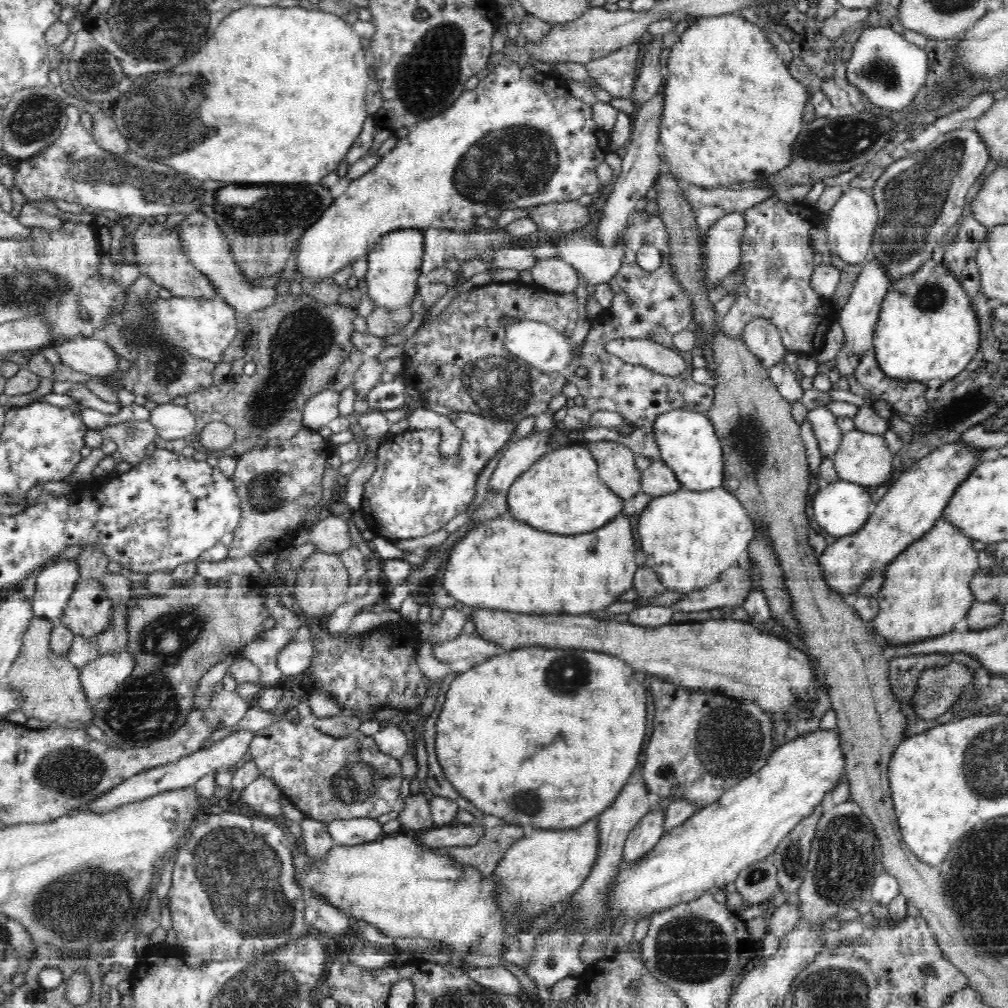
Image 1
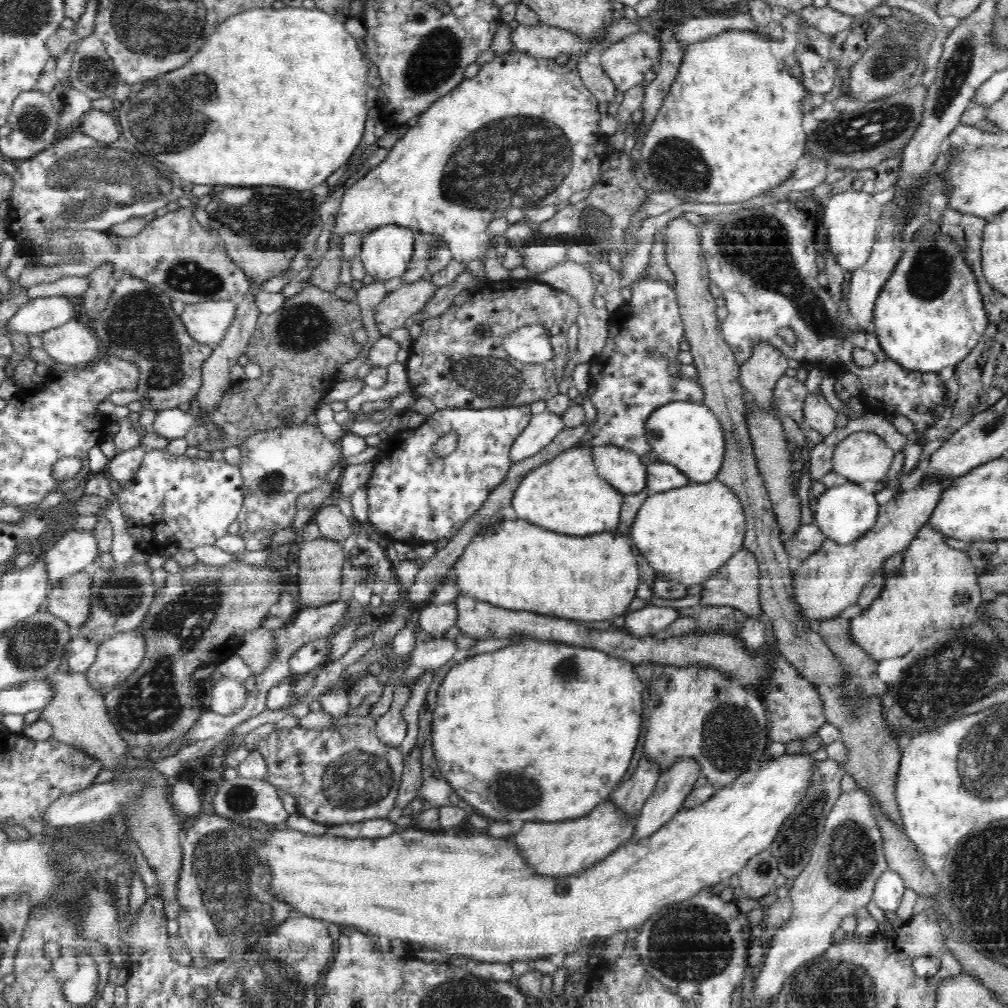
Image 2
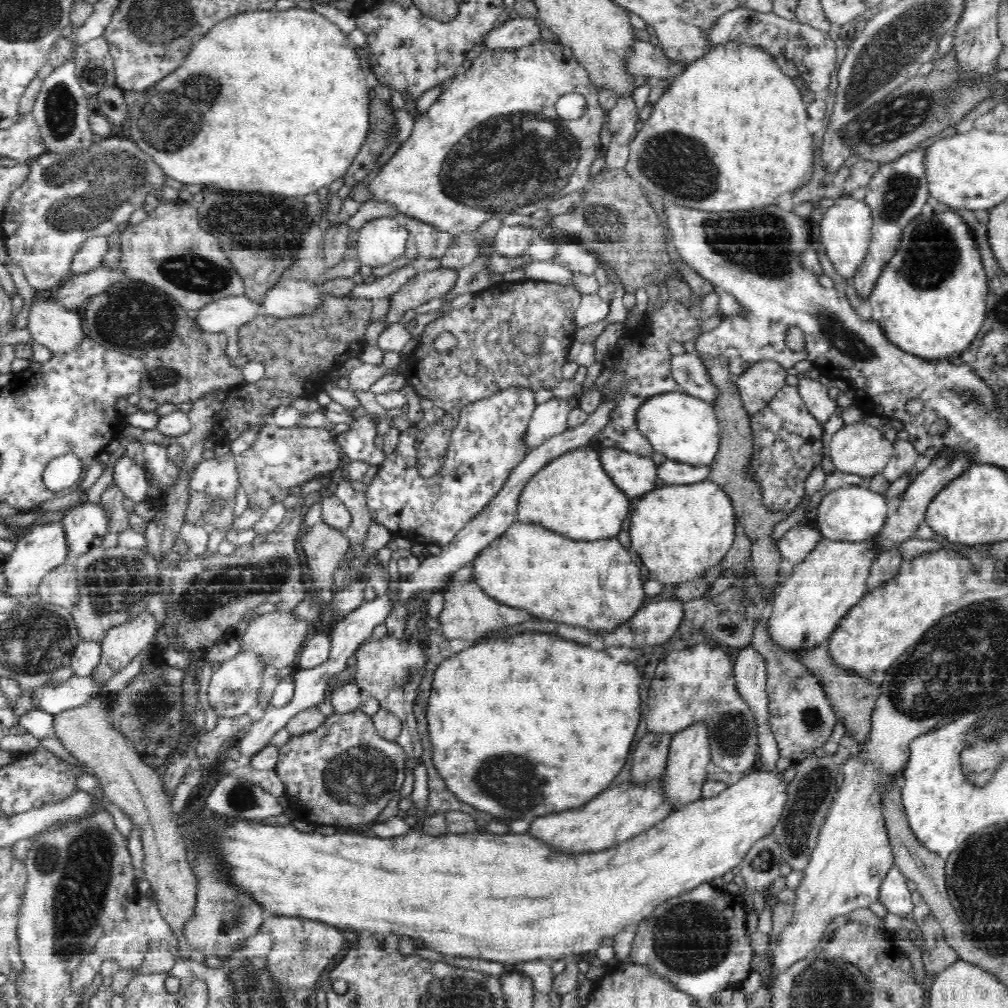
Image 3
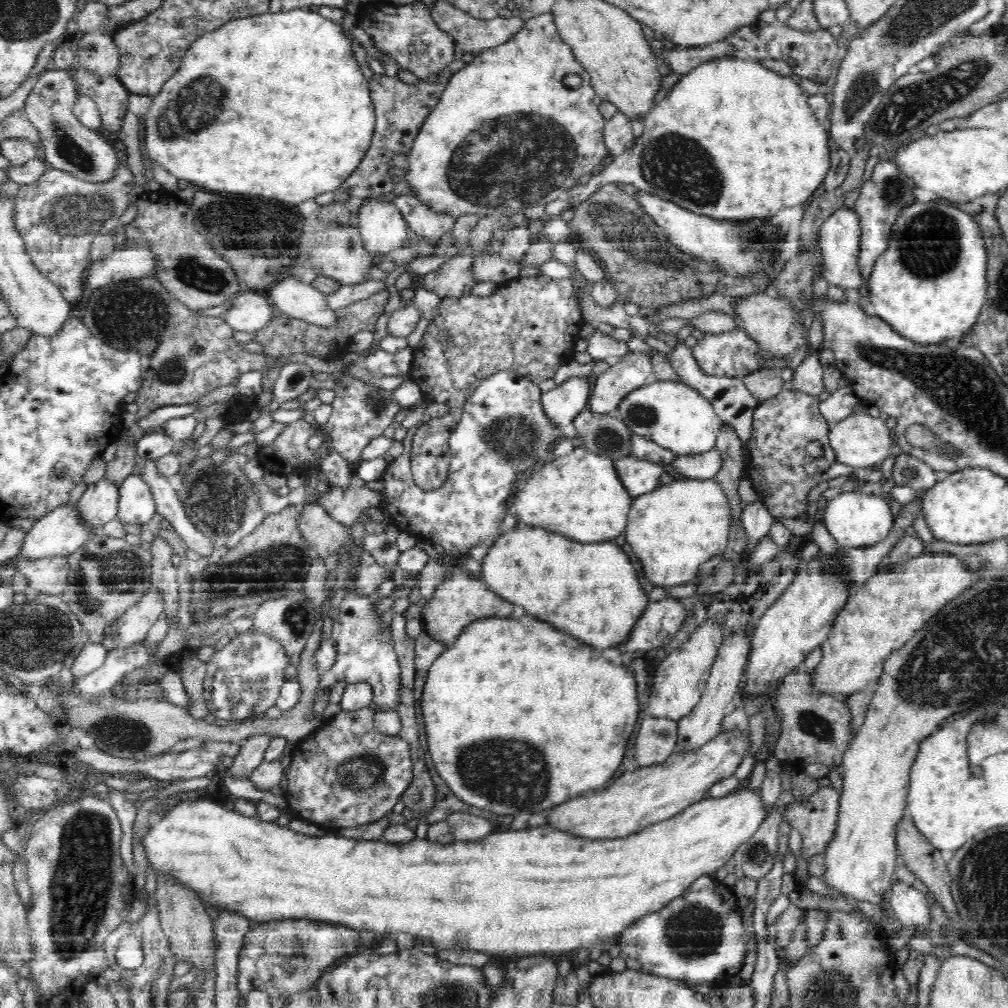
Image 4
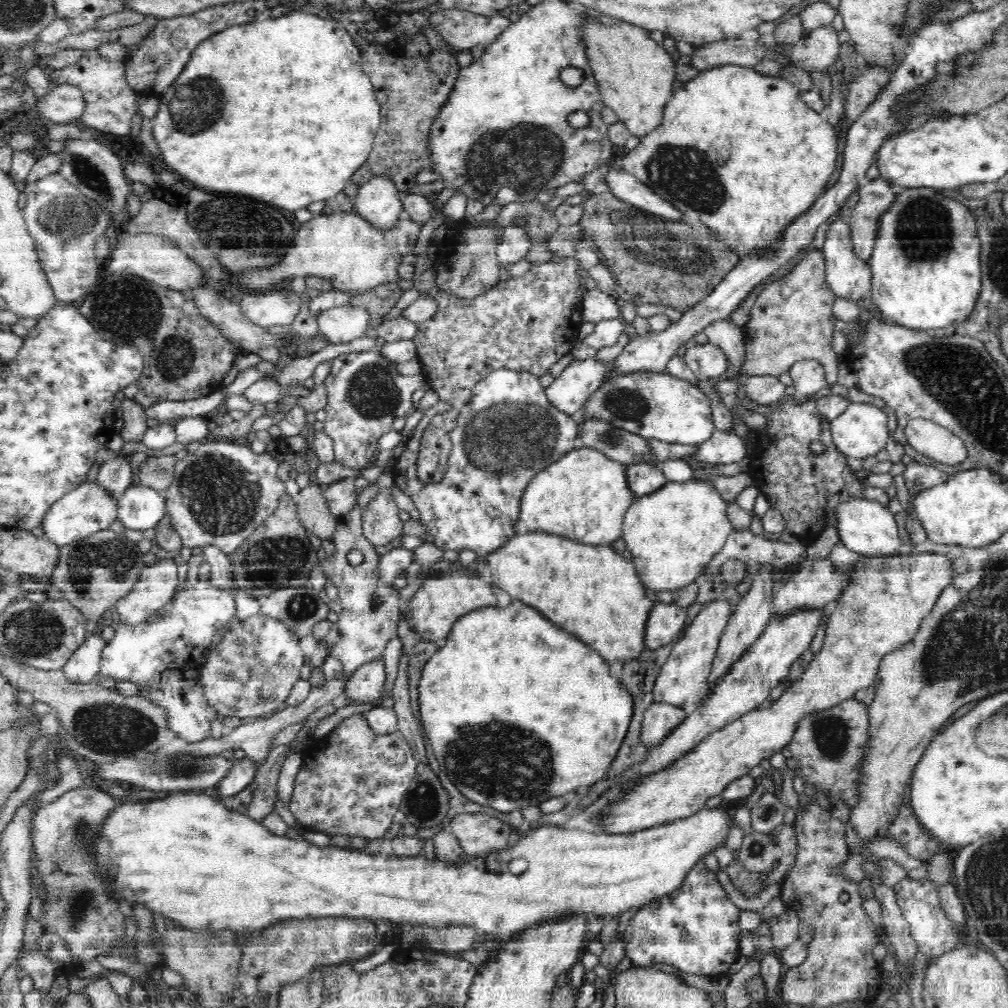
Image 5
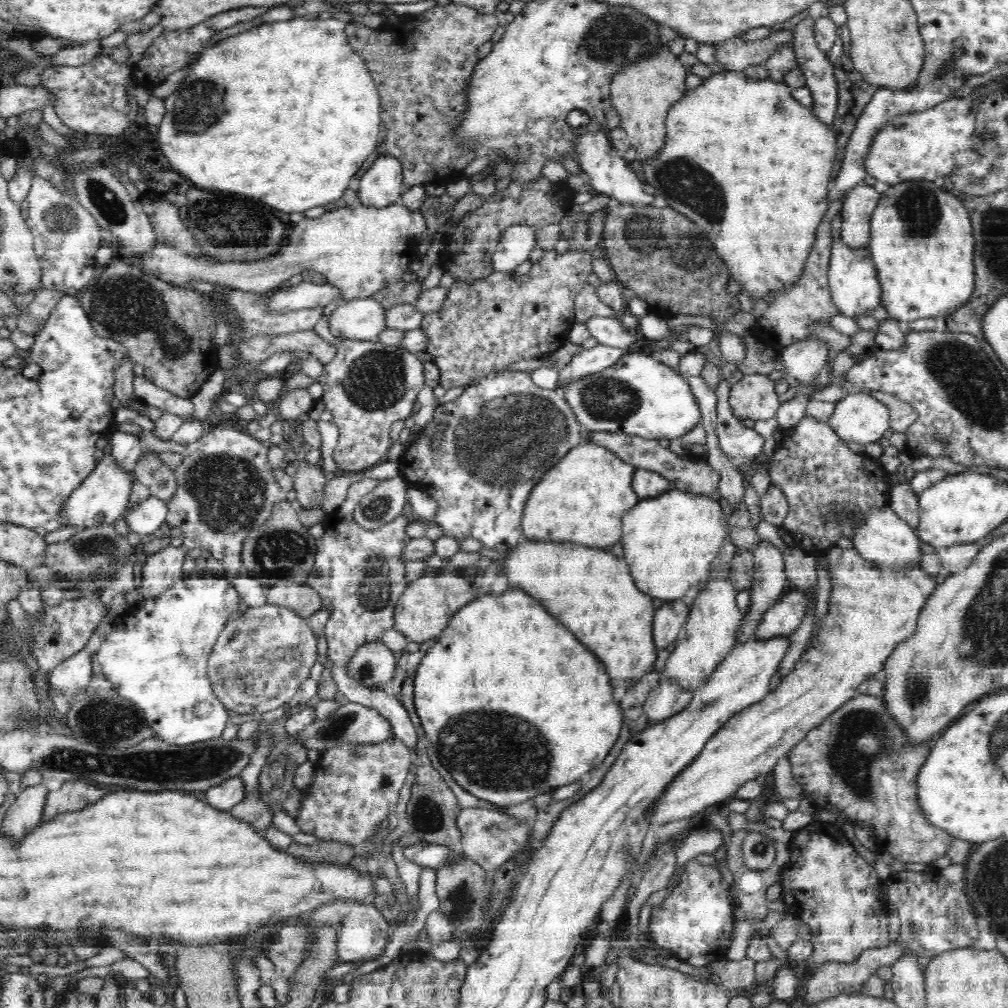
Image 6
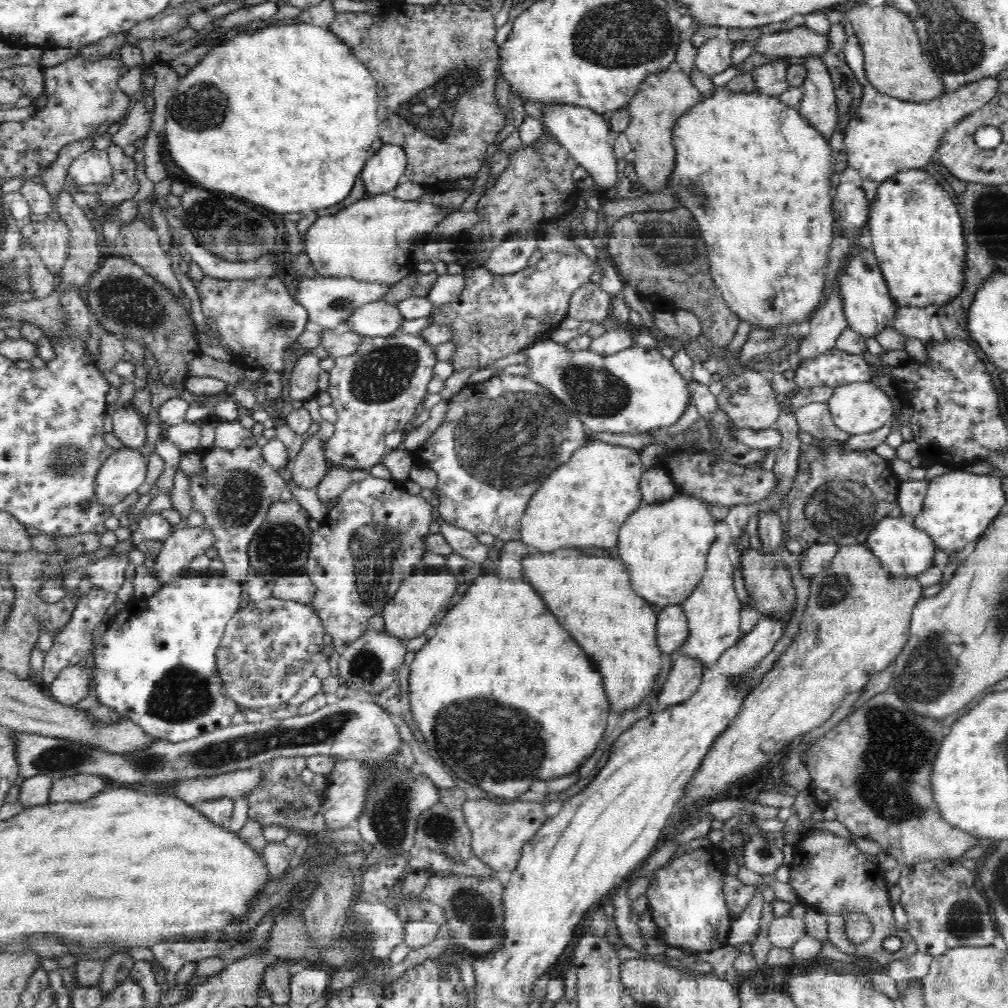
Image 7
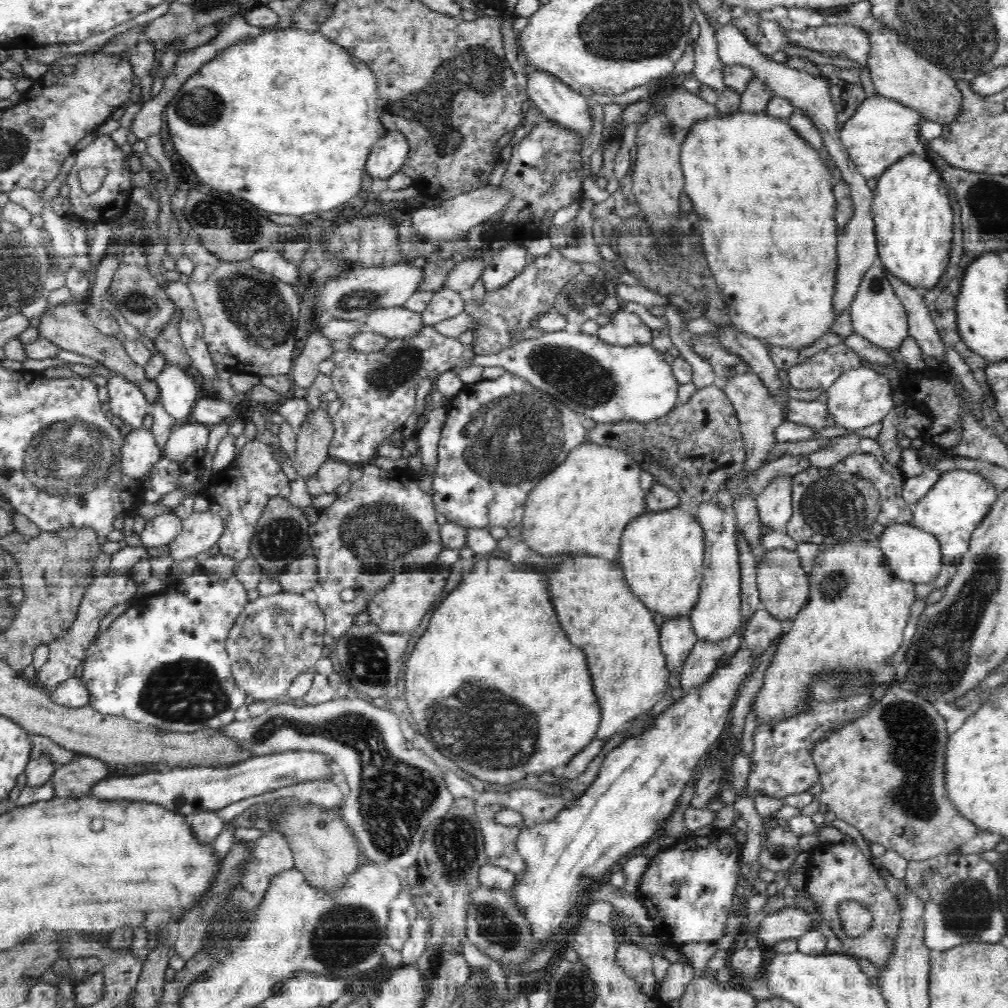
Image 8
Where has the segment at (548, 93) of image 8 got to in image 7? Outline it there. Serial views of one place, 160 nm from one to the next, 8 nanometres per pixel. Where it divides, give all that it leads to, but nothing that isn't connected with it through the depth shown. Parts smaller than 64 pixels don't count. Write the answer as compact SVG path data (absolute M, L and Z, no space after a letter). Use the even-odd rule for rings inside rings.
M542 103L543 122L557 141L570 153L570 156L592 176L598 190L610 190L618 184L620 175L616 167L616 155L613 146L608 143L608 134L611 127L607 116L602 116L589 110L587 107L580 107L578 103Z

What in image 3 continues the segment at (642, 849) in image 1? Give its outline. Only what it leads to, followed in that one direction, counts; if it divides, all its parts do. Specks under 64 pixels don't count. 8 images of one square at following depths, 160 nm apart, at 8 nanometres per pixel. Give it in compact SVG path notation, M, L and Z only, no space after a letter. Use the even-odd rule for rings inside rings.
M697 723L694 726L688 726L682 732L676 732L671 738L669 757L665 774L662 777L664 777L667 798L671 806L675 806L675 810L702 799L701 791L705 783L705 770L711 760L707 734L708 729L703 724Z

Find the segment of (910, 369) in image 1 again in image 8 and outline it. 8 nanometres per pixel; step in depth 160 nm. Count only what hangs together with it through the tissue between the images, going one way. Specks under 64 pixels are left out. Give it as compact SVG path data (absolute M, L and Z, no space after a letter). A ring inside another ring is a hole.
M902 155L900 159L897 159L892 166L888 166L884 172L879 176L876 188L873 190L872 199L872 216L875 222L875 237L878 247L878 263L887 270L890 274L893 274L896 278L903 280L910 286L920 286L920 288L927 288L929 291L932 286L936 286L937 280L942 274L944 274L944 268L948 266L948 258L950 258L950 248L952 248L952 208L950 208L950 197L948 190L942 186L942 178L938 172L934 172L934 168L930 166L930 160L922 160L918 156Z

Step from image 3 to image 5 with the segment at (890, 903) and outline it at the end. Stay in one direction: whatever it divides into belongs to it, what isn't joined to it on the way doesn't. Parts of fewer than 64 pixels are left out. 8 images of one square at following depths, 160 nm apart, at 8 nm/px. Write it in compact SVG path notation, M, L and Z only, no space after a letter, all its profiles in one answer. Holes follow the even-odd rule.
M900 880L893 886L897 905L900 907L904 921L908 924L912 938L918 944L920 952L928 957L939 957L944 952L956 949L958 936L954 923L946 918L940 906L938 888L930 880Z

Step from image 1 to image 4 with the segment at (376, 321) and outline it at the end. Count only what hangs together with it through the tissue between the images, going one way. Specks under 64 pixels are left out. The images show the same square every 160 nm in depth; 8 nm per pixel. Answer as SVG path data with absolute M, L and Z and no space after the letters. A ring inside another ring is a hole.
M469 247L463 252L458 251L456 256L446 260L438 270L422 275L413 286L416 289L422 287L424 290L431 290L441 299L470 295L470 291L478 283L475 282L471 271L475 249Z

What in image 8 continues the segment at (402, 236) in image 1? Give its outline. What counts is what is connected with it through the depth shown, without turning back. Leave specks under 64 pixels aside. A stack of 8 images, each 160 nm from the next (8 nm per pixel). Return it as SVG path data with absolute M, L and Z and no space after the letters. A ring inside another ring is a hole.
M400 130L388 131L377 139L365 164L365 173L373 180L387 180L404 166L410 145Z

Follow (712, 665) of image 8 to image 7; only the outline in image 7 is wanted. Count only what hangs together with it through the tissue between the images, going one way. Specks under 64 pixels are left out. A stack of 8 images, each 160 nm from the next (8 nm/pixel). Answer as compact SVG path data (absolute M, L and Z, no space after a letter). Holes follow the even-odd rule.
M676 654L672 668L666 676L666 682L664 682L657 698L659 706L666 709L688 700L698 690L705 670L703 662L697 658L688 658Z

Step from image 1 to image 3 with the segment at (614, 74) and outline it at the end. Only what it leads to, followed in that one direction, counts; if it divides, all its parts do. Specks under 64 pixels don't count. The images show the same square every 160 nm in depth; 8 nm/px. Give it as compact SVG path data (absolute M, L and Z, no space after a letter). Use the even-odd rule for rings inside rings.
M650 41L635 42L634 52L626 63L631 74L652 77L656 80L672 80L687 65L686 62L674 64L663 53L660 45L651 44Z

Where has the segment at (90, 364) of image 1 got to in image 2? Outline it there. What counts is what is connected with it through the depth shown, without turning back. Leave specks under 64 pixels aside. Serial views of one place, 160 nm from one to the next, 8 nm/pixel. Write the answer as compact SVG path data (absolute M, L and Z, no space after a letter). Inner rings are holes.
M72 318L41 336L43 349L58 363L79 365L101 355L99 343L86 320Z

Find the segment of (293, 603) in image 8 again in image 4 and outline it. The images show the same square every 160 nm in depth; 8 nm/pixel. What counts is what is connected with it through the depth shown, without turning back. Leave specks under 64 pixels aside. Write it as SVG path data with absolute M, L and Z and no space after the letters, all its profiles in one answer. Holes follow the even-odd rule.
M254 627L242 634L237 634L237 637L232 640L222 640L223 647L215 651L207 663L207 675L203 682L203 697L209 714L232 722L262 716L278 701L280 689L283 688L283 682L286 681L284 674L290 658L290 655L286 653L286 647L274 635L262 633Z

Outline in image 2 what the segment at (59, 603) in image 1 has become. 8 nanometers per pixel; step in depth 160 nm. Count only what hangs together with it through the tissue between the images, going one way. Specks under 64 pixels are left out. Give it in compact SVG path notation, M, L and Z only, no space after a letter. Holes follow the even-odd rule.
M72 529L62 537L54 539L50 548L41 556L46 567L49 589L65 575L89 570L98 554L99 547L93 530L86 533Z

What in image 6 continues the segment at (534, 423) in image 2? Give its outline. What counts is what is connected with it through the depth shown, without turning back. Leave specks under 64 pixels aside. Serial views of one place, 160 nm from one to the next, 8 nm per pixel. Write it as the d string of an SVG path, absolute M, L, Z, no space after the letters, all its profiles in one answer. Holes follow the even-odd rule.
M598 344L590 350L578 349L572 361L559 369L558 383L564 384L568 379L576 379L578 376L588 376L607 370L608 366L618 364L625 354L626 352L620 348L602 344Z

